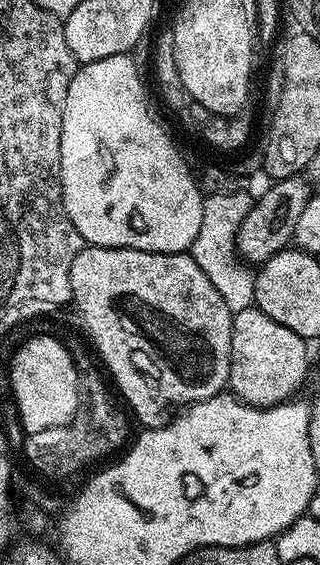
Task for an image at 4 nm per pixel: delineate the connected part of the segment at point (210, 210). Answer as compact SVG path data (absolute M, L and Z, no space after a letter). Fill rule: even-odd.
M247 193L204 196L201 231L197 231L197 239L193 239L189 250L197 267L205 271L209 283L221 291L221 299L225 299L232 314L252 308L255 304L255 273L244 264L235 247L237 231L253 204L252 198L249 198Z

